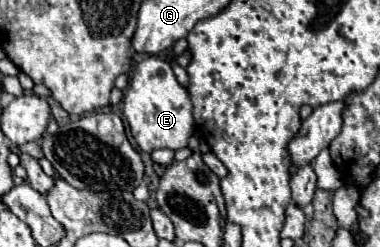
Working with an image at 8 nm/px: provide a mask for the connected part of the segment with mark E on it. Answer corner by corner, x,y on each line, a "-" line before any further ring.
156,56
144,58
132,74
130,88
123,97
122,118
130,126
134,140
142,152
152,152
156,148
180,150
188,146
188,138
194,130
192,102
188,90
176,80
170,64

